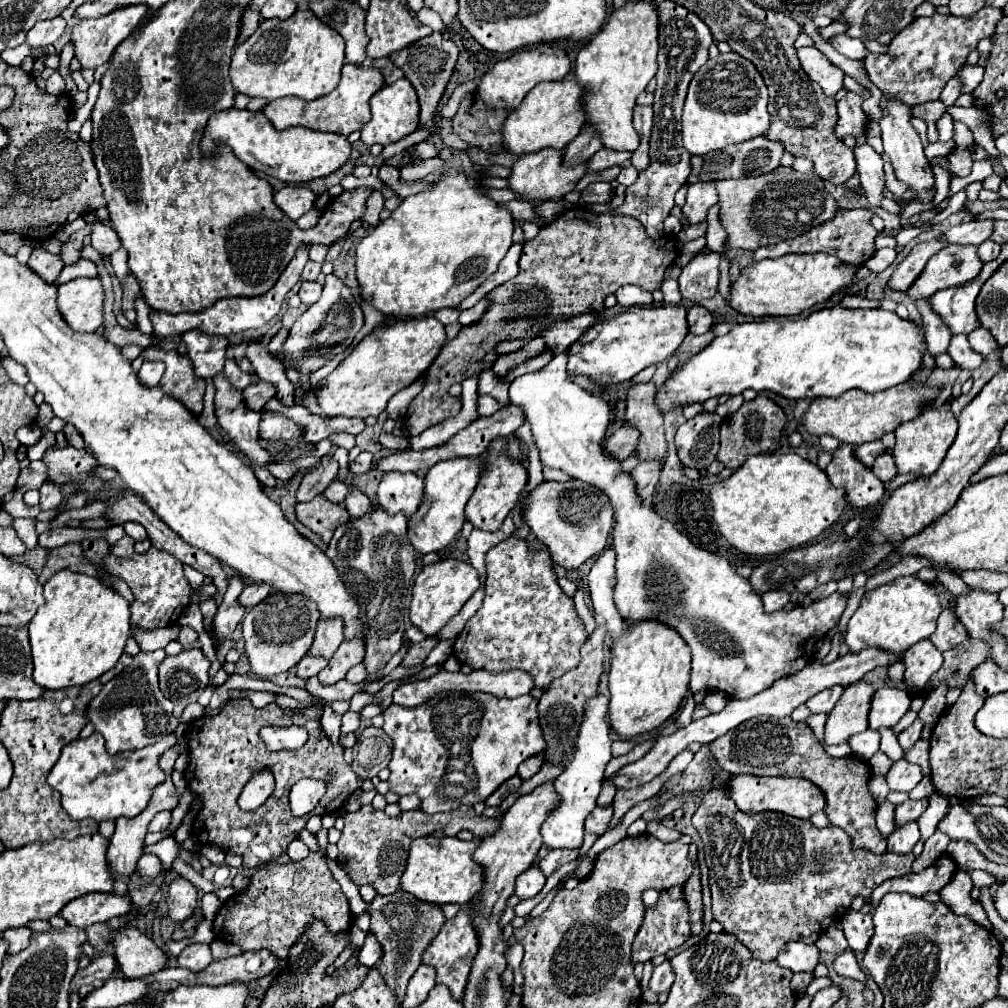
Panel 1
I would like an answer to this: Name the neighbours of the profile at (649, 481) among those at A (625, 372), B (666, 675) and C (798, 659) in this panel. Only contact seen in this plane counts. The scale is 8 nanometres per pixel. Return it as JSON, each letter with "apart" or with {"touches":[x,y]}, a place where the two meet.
{"A":"apart","B":"apart","C":{"touches":[635,485]}}

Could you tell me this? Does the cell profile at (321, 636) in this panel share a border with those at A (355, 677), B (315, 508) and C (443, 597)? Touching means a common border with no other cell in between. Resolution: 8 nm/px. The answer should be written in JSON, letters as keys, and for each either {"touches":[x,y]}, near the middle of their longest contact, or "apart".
{"A":"apart","B":"apart","C":"apart"}

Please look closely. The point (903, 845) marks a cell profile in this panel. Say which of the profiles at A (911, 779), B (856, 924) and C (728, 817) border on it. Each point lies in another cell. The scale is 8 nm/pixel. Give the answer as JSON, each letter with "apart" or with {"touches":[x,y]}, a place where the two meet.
{"A":"apart","B":"apart","C":{"touches":[898,853]}}

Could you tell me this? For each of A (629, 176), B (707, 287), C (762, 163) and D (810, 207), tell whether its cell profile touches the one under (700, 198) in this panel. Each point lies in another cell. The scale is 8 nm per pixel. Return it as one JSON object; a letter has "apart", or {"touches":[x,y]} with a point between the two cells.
{"A":"apart","B":"apart","C":{"touches":[701,181]},"D":{"touches":[716,191]}}

